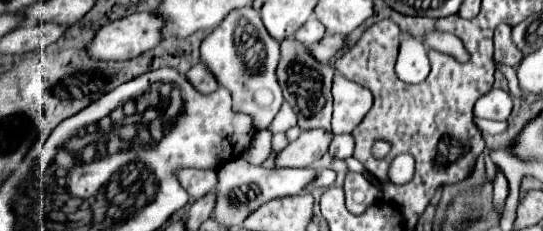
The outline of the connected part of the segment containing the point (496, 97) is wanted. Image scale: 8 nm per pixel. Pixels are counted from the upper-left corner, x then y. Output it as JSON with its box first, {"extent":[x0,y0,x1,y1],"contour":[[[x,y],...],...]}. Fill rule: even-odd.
{"extent":[475,90,513,120],"contour":[[[491,90],[485,96],[481,96],[475,104],[477,118],[489,118],[489,120],[507,120],[511,114],[513,102],[509,92],[505,90]]]}

